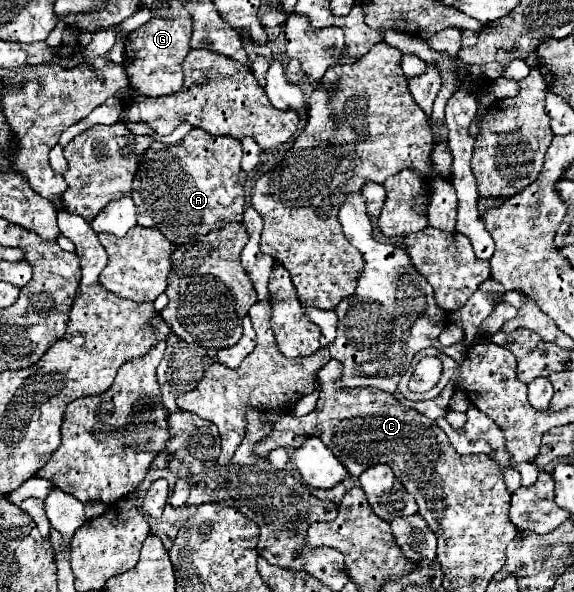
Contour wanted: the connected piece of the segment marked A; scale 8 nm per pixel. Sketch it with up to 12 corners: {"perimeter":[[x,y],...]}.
{"perimeter":[[153,142],[137,224],[179,246],[241,222],[241,142]]}

